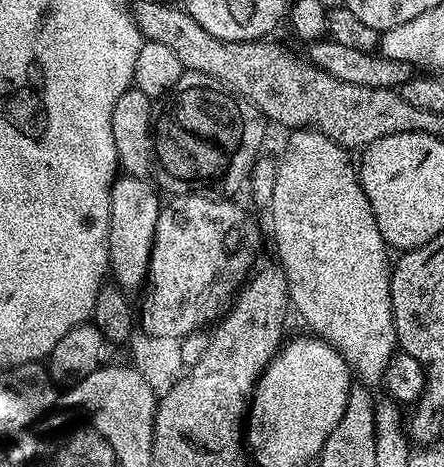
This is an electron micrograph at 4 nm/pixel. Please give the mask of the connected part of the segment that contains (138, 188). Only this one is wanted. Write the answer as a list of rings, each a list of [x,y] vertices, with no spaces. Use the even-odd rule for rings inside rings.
[[[118,176],[110,191],[109,273],[118,286],[128,293],[142,288],[147,281],[147,261],[155,236],[157,217],[163,206],[156,186],[147,179]]]

